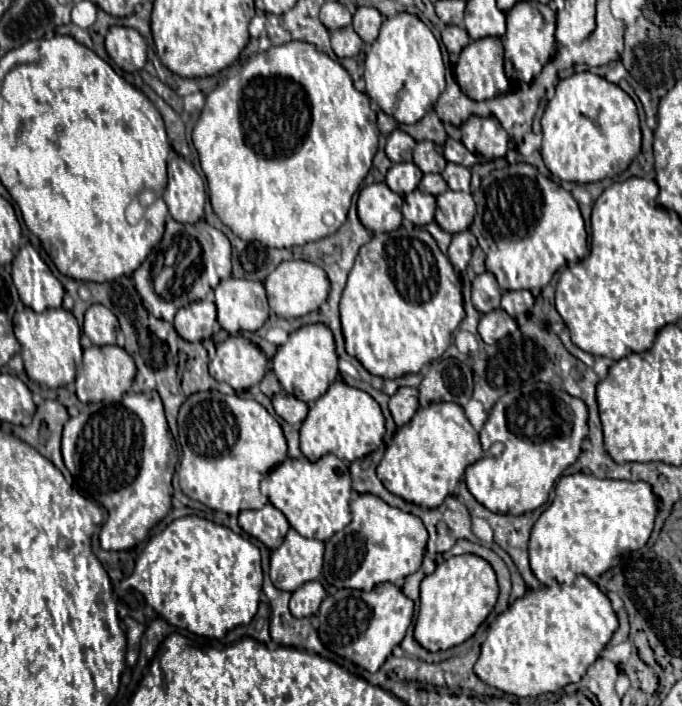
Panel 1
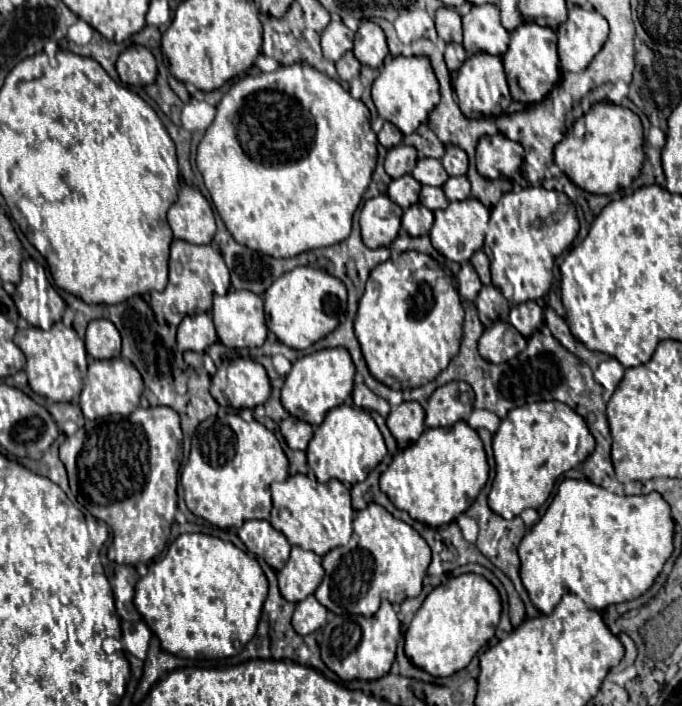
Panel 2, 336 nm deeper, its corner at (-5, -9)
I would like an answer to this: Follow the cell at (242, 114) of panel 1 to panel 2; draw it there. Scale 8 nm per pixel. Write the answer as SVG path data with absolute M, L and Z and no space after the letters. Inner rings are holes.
M305 61L293 63L293 65L281 65L273 73L247 75L247 77L239 79L219 101L213 125L205 131L205 135L197 147L197 169L201 171L203 183L211 195L211 201L213 201L217 213L221 215L225 227L233 235L233 239L239 245L245 245L253 251L259 251L259 253L265 253L271 257L295 257L305 251L313 251L313 249L321 249L321 247L329 247L329 245L345 241L345 237L349 237L349 233L351 233L353 213L371 183L371 175L373 175L375 161L377 161L377 147L375 147L377 135L371 129L369 117L371 117L371 113L361 101L353 99L349 95L349 91L343 89L335 79L317 71L315 67L311 67Z

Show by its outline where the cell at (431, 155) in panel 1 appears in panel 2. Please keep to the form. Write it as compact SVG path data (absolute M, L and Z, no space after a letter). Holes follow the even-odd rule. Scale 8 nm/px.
M423 157L417 161L417 167L413 169L411 173L419 183L423 185L435 185L435 187L441 187L449 175L447 171L443 169L441 161L439 159L431 159L431 157Z

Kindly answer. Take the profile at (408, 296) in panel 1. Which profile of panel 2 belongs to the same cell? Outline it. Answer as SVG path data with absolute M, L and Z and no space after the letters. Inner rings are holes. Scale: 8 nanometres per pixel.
M405 251L395 261L389 259L373 269L367 279L365 293L359 299L355 317L355 335L361 343L361 351L371 375L397 391L405 387L421 387L433 381L457 355L461 343L461 327L463 307L451 271L447 271L431 255L419 251Z

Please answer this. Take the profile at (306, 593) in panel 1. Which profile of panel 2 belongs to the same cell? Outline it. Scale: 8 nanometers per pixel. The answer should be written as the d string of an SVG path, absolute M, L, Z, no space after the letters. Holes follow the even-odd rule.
M309 595L307 599L299 601L295 605L293 613L293 629L299 635L309 635L323 627L327 621L327 609L315 599L315 595Z

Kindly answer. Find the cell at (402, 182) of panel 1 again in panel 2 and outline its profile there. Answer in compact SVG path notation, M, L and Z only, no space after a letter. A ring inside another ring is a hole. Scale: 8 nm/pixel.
M403 175L389 183L387 195L391 201L401 205L401 209L407 209L409 205L415 205L419 201L419 191L421 191L421 183L415 181L411 175Z

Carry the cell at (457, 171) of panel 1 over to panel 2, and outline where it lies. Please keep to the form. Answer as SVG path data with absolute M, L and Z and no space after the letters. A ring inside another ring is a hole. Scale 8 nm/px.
M449 177L443 185L443 191L449 201L461 201L461 199L469 197L471 183L467 177Z

